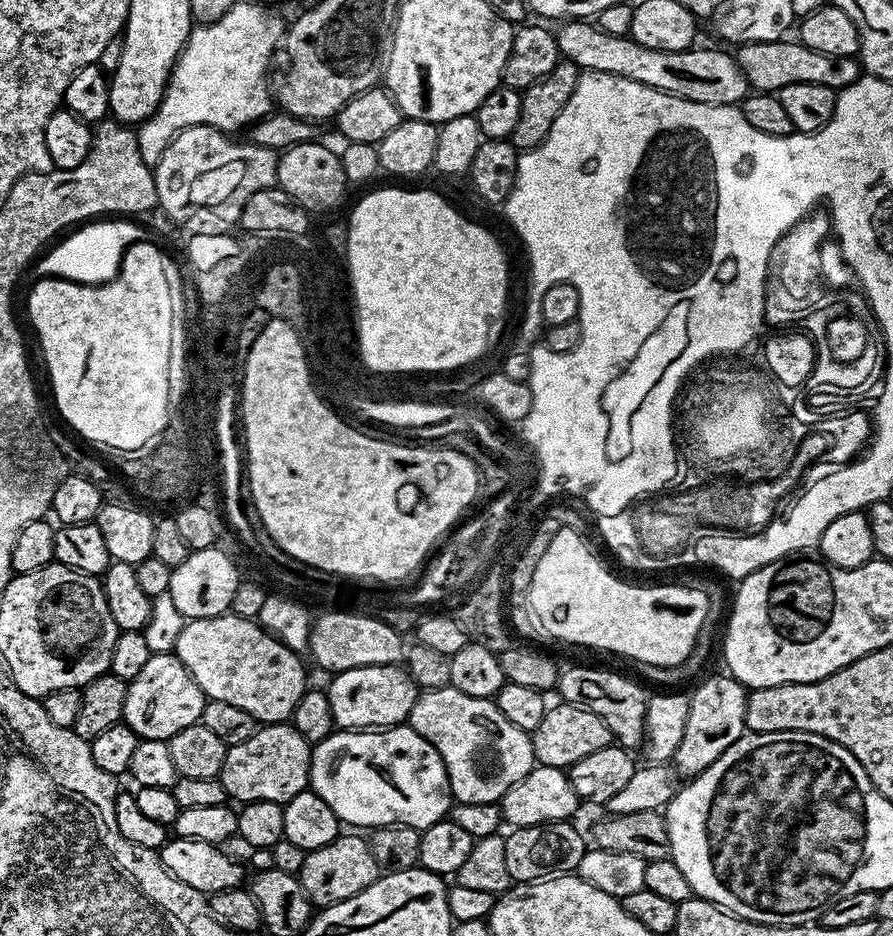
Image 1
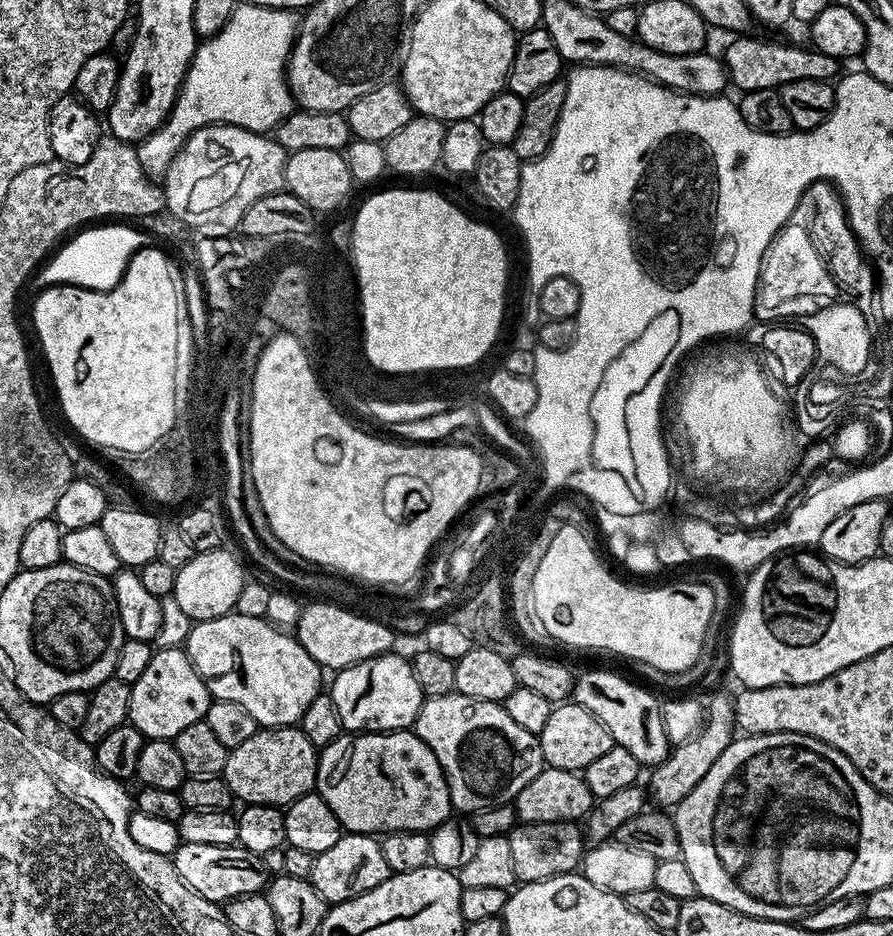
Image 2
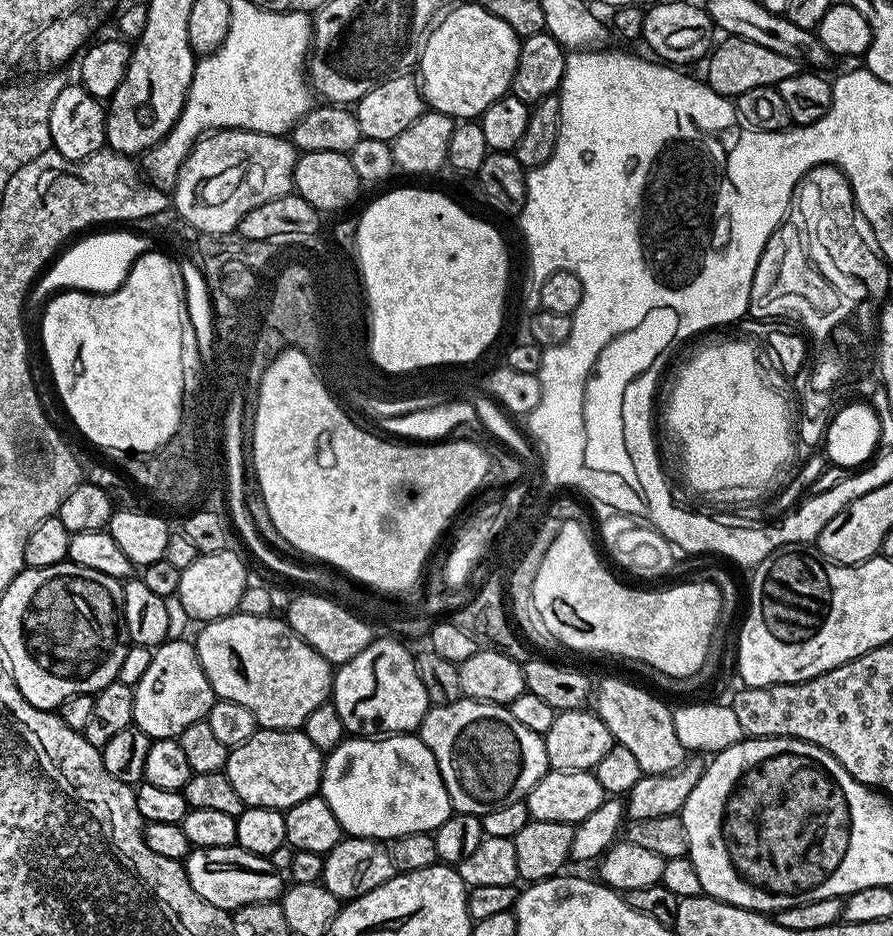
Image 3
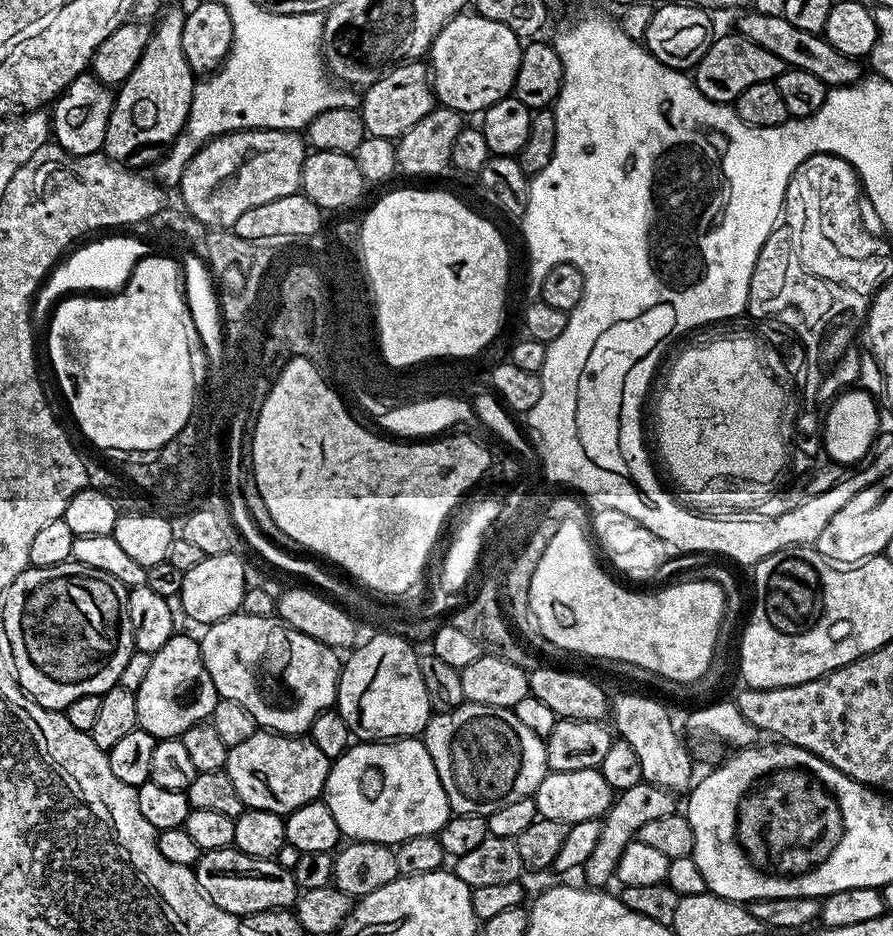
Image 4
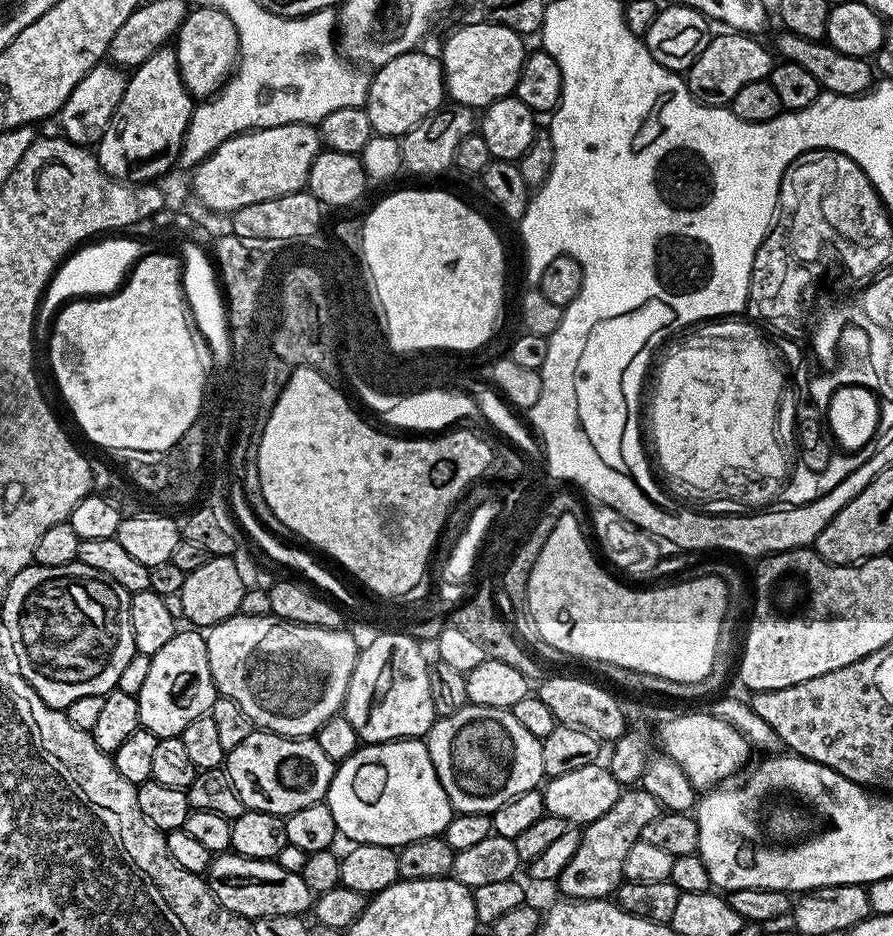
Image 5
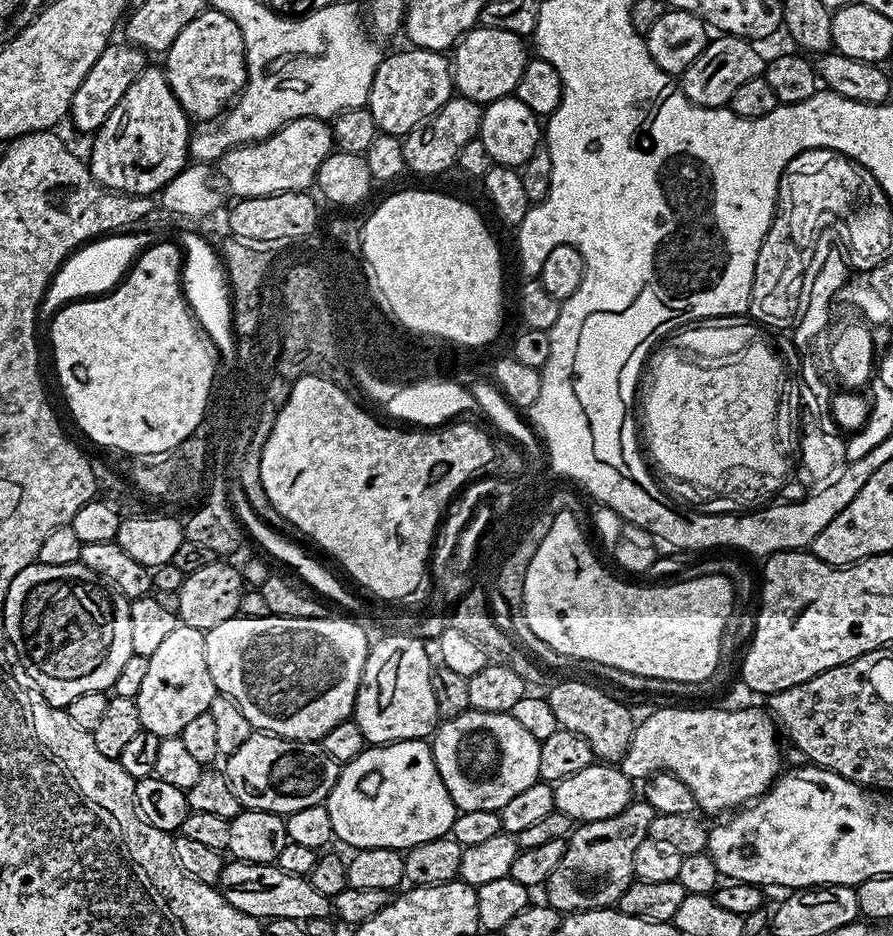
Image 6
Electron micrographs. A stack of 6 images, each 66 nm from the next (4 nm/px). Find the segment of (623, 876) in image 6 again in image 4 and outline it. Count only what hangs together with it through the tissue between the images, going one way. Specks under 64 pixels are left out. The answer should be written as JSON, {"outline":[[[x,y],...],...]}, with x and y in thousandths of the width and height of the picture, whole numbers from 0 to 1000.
{"outline":[[[716,837],[704,842],[698,843],[686,854],[684,863],[681,864],[672,881],[670,891],[670,904],[665,904],[665,912],[654,922],[652,935],[662,948],[672,951],[681,943],[686,943],[692,917],[697,917],[697,908],[712,896],[714,887],[723,882],[723,878],[732,878],[732,874],[746,874],[746,870],[755,870],[759,866],[757,860],[758,851],[744,842],[738,842],[731,838]]]}

